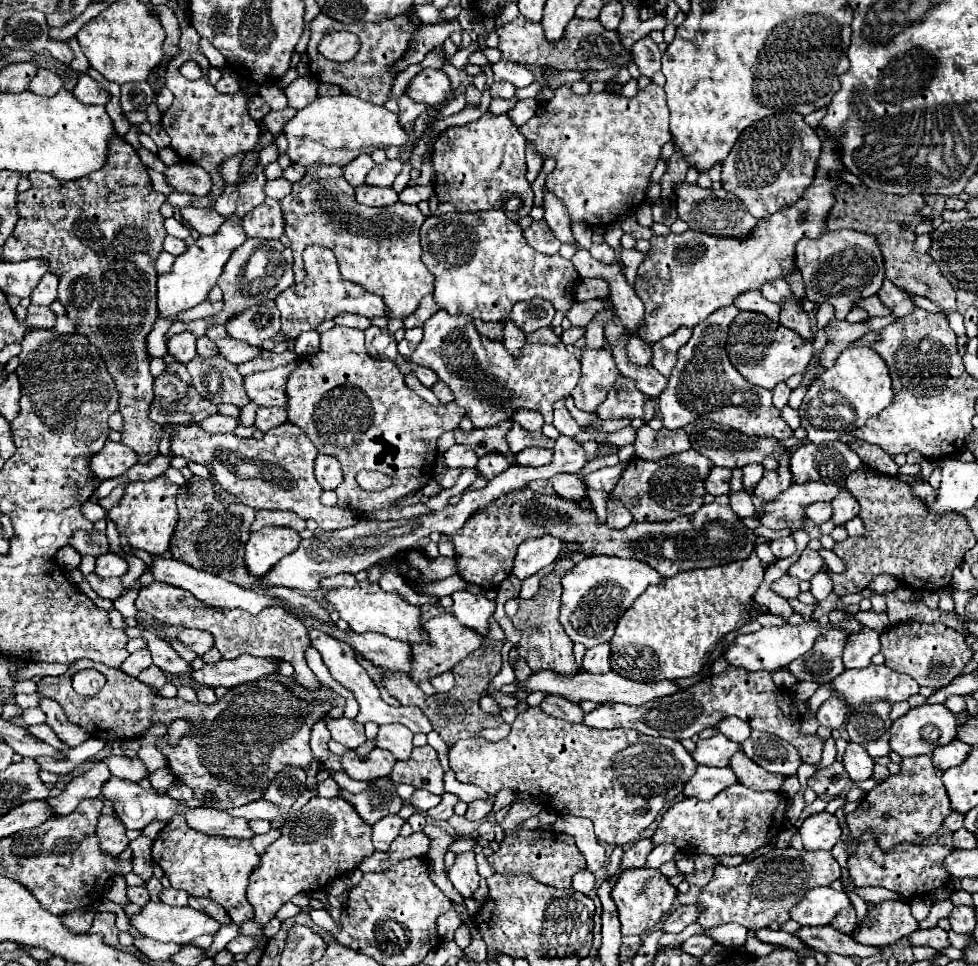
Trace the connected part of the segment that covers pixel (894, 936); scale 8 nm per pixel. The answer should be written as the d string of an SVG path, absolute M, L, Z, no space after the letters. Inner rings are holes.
M882 901L876 909L868 911L866 919L854 929L856 941L872 947L892 945L898 939L918 929L918 921L910 913L910 905L904 901Z

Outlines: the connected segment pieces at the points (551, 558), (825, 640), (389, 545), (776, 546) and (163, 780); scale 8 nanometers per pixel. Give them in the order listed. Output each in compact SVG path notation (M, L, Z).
M548 535L520 543L512 573L518 579L526 579L526 577L538 573L540 569L544 569L556 561L560 547L562 547L562 541L558 537L548 537Z
M832 611L828 615L822 615L822 635L818 637L818 643L814 645L812 653L806 653L804 657L792 661L788 665L788 671L798 679L798 681L818 681L818 685L828 683L832 677L844 671L842 665L842 649L848 639L844 631L838 627L828 627L830 623L838 623L846 617L842 611Z
M560 435L556 439L554 457L552 457L550 465L540 467L540 469L510 465L504 473L496 475L484 489L464 491L460 503L446 505L444 509L440 509L436 513L430 513L424 517L412 517L412 519L398 519L398 521L358 521L356 525L352 525L348 529L340 529L340 531L332 531L332 533L316 531L316 535L312 539L302 539L302 543L298 545L298 549L294 553L290 553L288 557L282 557L278 561L278 565L266 573L264 585L268 585L268 587L284 585L290 589L300 589L300 591L318 589L320 587L318 581L322 577L330 577L336 573L358 573L372 563L394 557L396 553L400 553L400 549L414 547L414 543L420 537L428 537L434 531L452 535L452 533L456 533L456 529L460 529L460 525L464 525L468 521L468 517L472 517L472 513L482 509L482 505L488 505L488 501L494 501L496 497L502 497L504 493L524 489L534 479L552 479L558 473L578 473L584 467L584 463L586 463L586 457L584 457L582 445L576 443L572 437Z
M782 537L770 543L772 553L776 555L776 559L784 559L784 557L792 557L796 553L796 543L792 537Z
M162 767L162 769L158 769L156 773L152 773L150 775L150 783L152 783L152 787L154 789L168 789L168 785L174 781L176 777L172 775L172 771L168 769L168 767Z

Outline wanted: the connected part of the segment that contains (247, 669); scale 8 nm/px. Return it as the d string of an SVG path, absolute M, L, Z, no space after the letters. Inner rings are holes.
M240 655L236 659L220 659L218 663L206 663L200 671L192 671L192 679L208 687L236 687L254 679L278 675L274 657Z

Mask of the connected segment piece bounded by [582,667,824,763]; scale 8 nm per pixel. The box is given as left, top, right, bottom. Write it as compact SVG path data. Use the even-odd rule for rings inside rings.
M728 667L720 675L710 675L710 677L702 679L700 683L696 683L676 695L660 697L642 707L622 705L618 709L618 703L616 705L598 705L594 711L584 715L582 723L600 727L600 729L614 729L614 727L618 727L618 717L622 717L624 725L634 723L636 731L644 733L644 735L690 739L692 735L708 729L708 727L714 727L720 719L724 719L728 715L736 715L736 717L748 721L752 729L776 733L780 739L784 737L784 741L792 743L798 749L802 761L818 763L824 743L818 739L818 735L800 733L800 729L798 729L800 721L790 715L790 705L792 705L790 695L772 683L770 673L764 673L764 671L752 673L748 669Z

